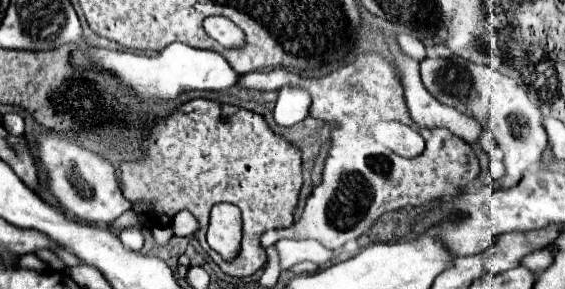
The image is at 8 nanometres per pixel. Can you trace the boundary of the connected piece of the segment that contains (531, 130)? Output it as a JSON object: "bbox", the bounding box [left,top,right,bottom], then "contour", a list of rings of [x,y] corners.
{"bbox":[421,57,547,187],"contour":[[[425,57],[421,61],[421,81],[425,89],[443,105],[455,107],[457,111],[475,119],[485,119],[493,115],[495,141],[503,151],[503,163],[505,163],[503,187],[517,185],[523,171],[531,163],[545,157],[547,135],[545,129],[541,127],[541,111],[527,99],[525,91],[515,79],[493,71],[487,65],[475,65],[461,57],[447,59],[447,67],[445,59]]]}

